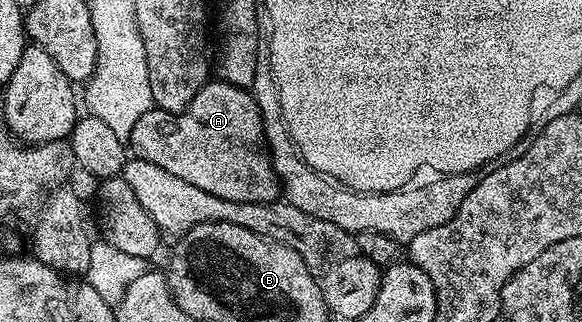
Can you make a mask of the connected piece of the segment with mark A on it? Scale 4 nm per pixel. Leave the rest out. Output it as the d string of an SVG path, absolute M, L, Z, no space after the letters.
M220 81L205 83L199 93L195 93L186 111L180 111L178 115L156 109L143 113L143 117L135 121L135 129L131 129L127 143L136 158L151 161L151 165L159 165L159 169L167 169L167 173L227 201L275 203L283 191L269 156L269 147L265 143L261 110L252 90L243 87Z

